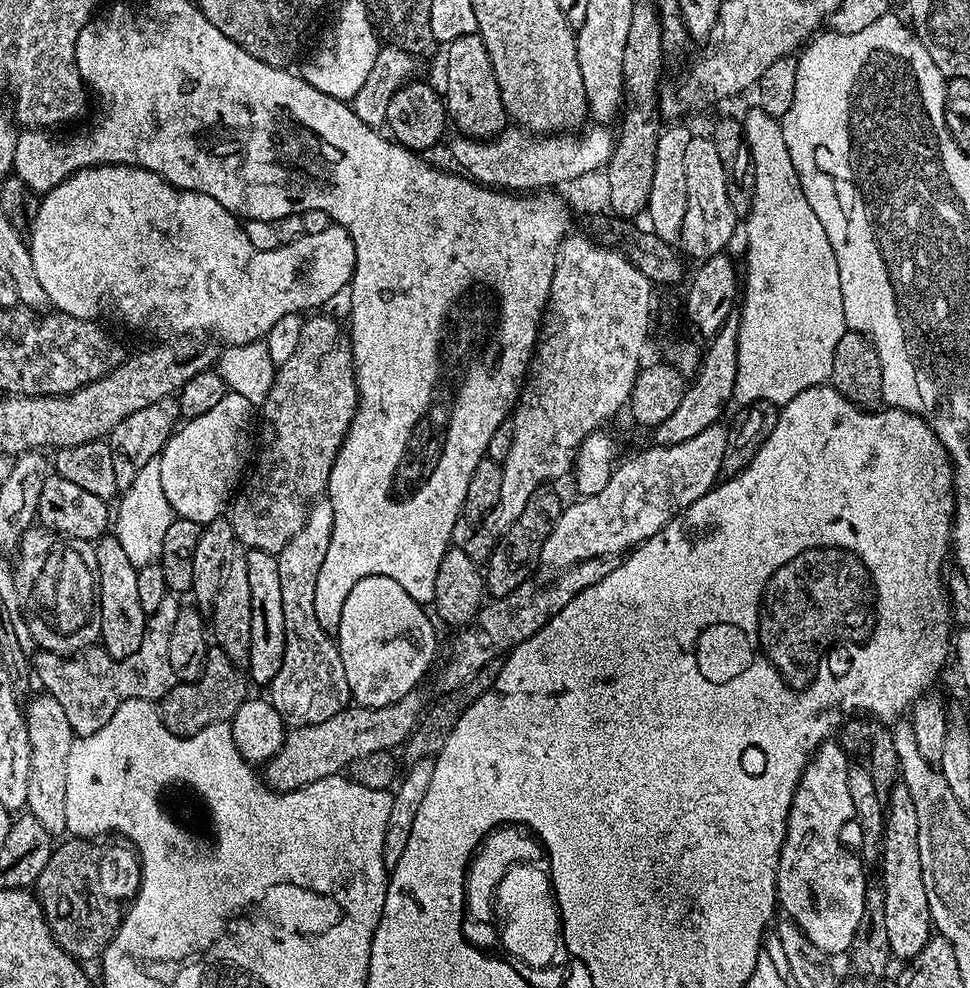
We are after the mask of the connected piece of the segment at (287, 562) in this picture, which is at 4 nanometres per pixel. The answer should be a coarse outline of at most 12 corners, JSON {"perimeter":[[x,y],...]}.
{"perimeter":[[334,506],[276,556],[286,617],[282,667],[266,696],[285,725],[326,722],[350,704],[335,639],[314,585]]}

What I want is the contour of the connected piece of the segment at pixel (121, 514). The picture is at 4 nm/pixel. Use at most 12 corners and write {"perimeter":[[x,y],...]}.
{"perimeter":[[159,459],[116,506],[114,534],[136,569],[157,563],[174,519]]}

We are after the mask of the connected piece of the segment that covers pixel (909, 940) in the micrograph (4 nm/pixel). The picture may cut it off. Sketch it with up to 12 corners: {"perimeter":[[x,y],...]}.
{"perimeter":[[903,782],[886,798],[886,938],[912,962],[934,929]]}

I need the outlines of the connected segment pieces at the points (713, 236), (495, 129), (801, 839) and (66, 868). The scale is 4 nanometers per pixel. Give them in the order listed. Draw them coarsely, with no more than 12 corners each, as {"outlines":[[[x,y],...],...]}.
{"outlines":[[[714,142],[686,145],[679,247],[699,262],[738,232]],[[479,34],[446,45],[444,107],[461,136],[506,127]],[[829,738],[788,811],[776,896],[818,950],[847,953],[870,881],[840,835],[849,753]],[[123,838],[53,847],[34,895],[62,950],[103,957],[140,889]]]}

